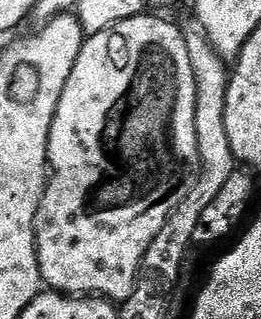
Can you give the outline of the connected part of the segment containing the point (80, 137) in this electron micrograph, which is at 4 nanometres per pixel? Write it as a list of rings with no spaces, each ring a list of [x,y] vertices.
[[[149,16],[123,19],[123,23],[107,27],[107,31],[86,36],[79,51],[79,59],[75,59],[75,67],[71,67],[71,79],[67,79],[67,87],[63,87],[63,95],[57,104],[49,132],[49,167],[45,194],[33,224],[41,280],[52,292],[64,293],[70,297],[99,297],[114,303],[128,301],[133,288],[137,286],[137,276],[141,273],[147,247],[151,247],[155,235],[163,231],[163,223],[167,223],[179,194],[194,180],[201,168],[199,143],[195,139],[195,75],[191,73],[191,55],[187,55],[185,34],[171,22]]]

